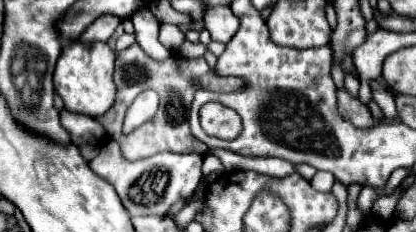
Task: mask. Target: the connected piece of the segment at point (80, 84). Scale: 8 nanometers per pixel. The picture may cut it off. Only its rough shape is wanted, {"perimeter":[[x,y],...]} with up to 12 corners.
{"perimeter":[[107,43],[63,47],[53,83],[67,111],[111,109],[115,53]]}

